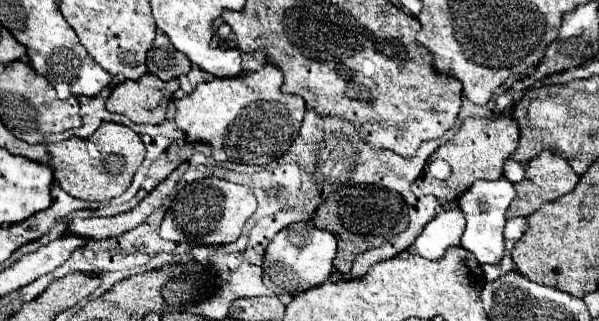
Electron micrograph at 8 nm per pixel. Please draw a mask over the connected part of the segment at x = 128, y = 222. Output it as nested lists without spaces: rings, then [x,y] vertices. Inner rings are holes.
[[[182,163],[156,189],[152,189],[146,199],[142,199],[134,209],[130,209],[126,213],[120,213],[114,217],[100,217],[100,219],[74,219],[74,221],[66,223],[66,235],[100,241],[100,239],[118,237],[118,235],[138,227],[138,223],[142,223],[152,211],[156,211],[164,203],[164,199],[168,195],[172,195],[178,181],[186,173],[186,169],[188,169],[188,163]]]

